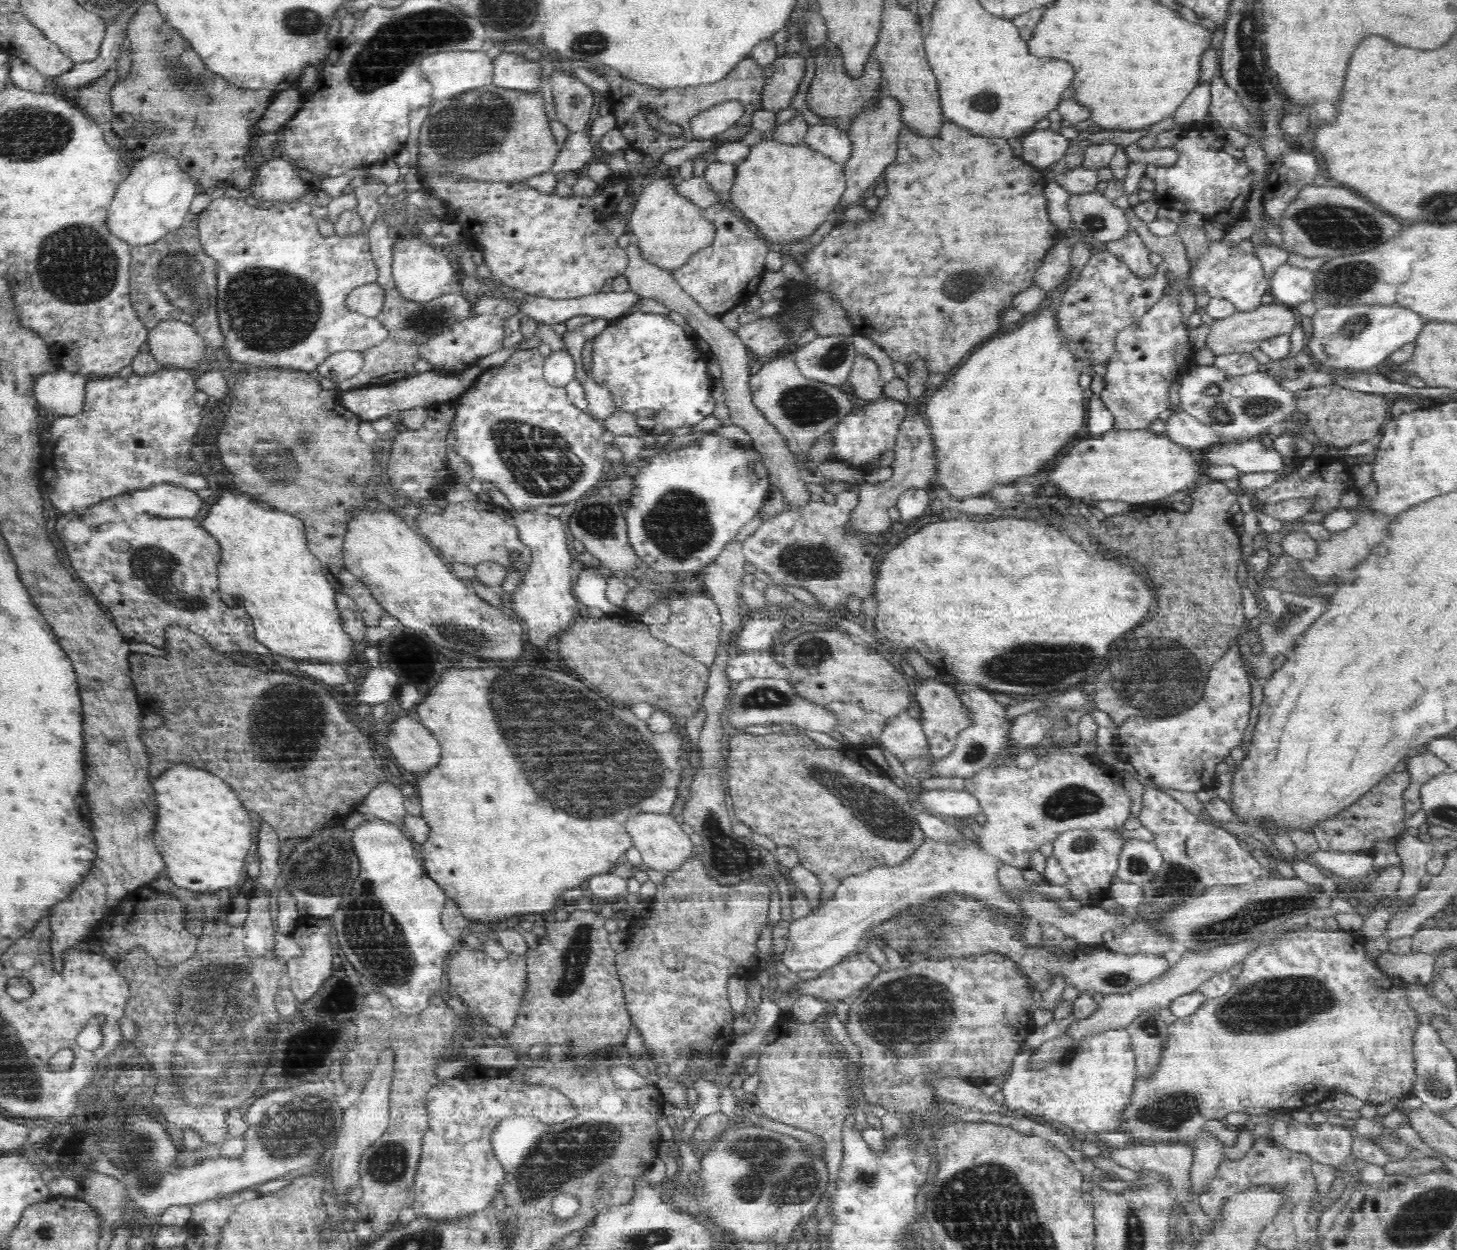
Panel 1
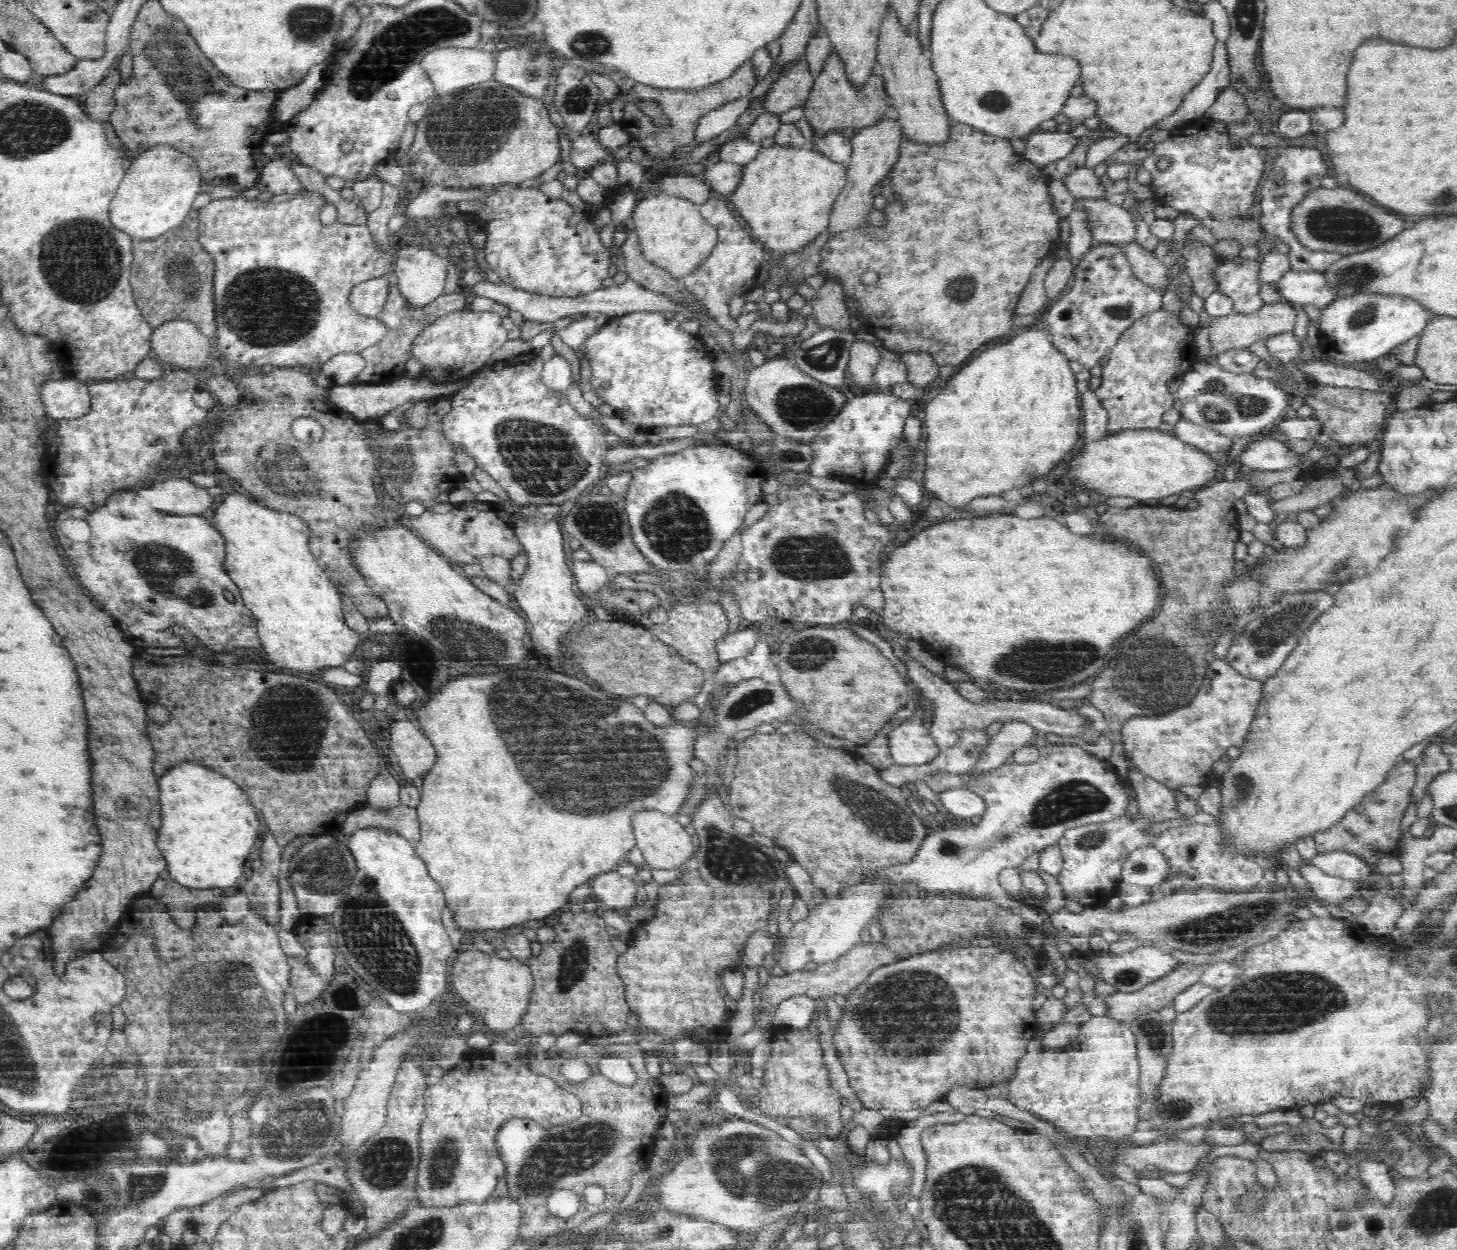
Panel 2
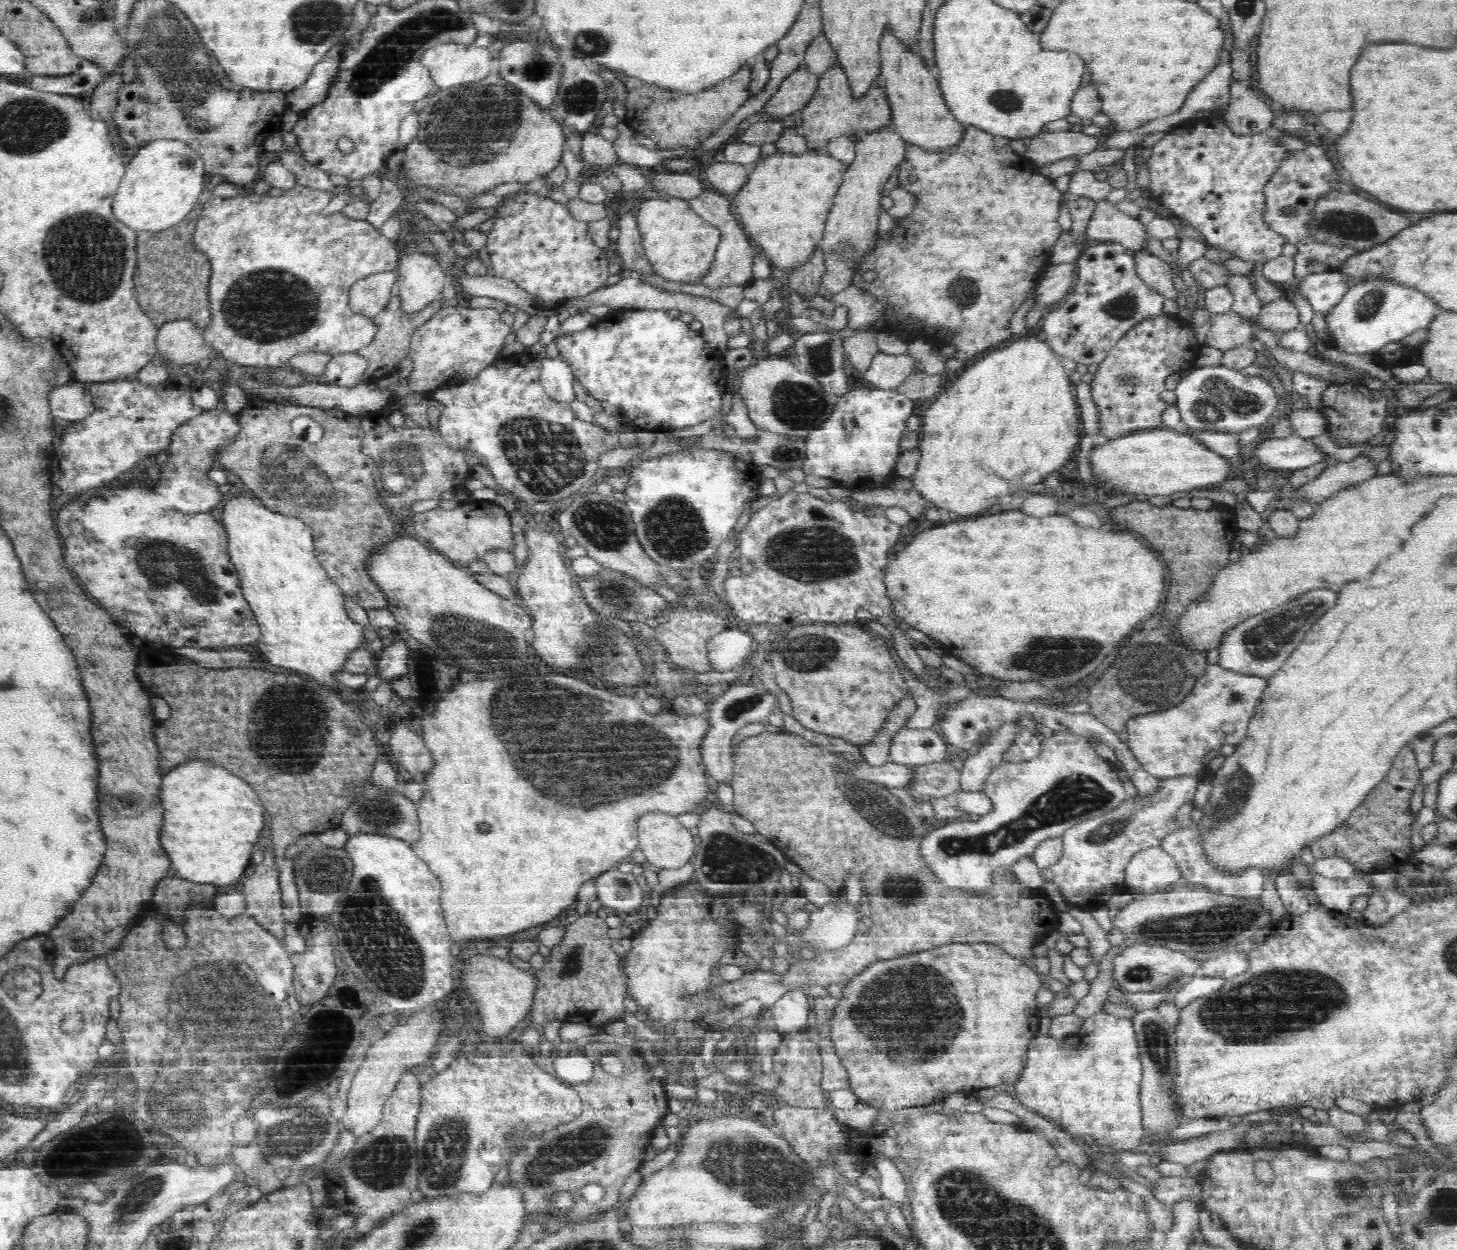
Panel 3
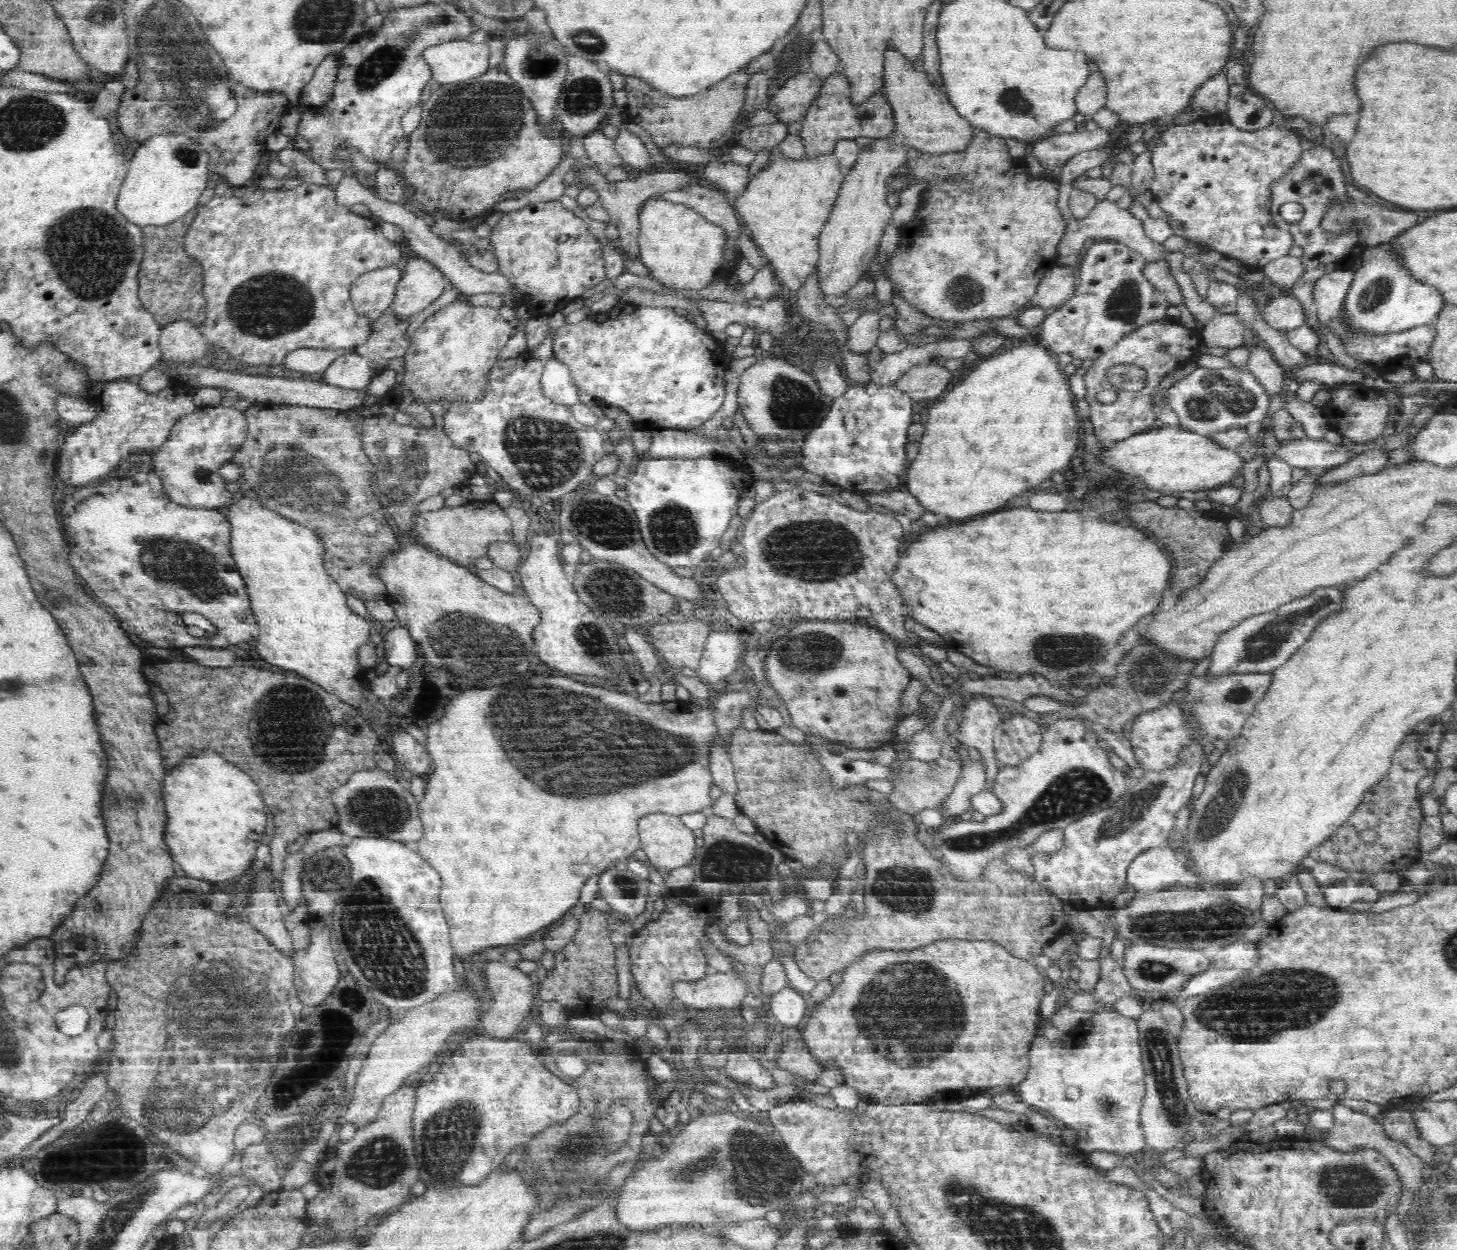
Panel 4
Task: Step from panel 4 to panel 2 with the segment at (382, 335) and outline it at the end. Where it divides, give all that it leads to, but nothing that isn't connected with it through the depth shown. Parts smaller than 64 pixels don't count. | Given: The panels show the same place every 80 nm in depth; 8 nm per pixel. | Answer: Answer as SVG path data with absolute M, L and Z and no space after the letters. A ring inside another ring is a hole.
M394 273L390 275L391 291L382 312L376 316L376 321L385 327L384 336L376 344L372 344L372 346L368 346L368 348L359 352L366 359L367 365L357 376L355 382L371 384L372 382L373 384L392 382L404 362L412 357L412 343L418 338L419 333L425 326L436 321L438 317L442 317L445 313L451 312L450 310L464 309L465 306L464 293L460 293L458 290L449 295L443 294L431 303L426 304L426 306L420 308L408 307L408 303L405 302L404 297L396 288L396 275Z

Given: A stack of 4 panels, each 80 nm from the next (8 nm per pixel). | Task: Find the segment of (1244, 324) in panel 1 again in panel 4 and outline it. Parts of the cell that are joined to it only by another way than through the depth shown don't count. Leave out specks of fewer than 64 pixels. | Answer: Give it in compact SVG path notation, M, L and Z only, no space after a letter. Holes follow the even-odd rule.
M1291 291L1275 293L1264 314L1267 324L1280 331L1289 331L1307 324L1308 311ZM1216 313L1208 324L1197 332L1205 346L1221 346L1228 349L1242 347L1244 325L1239 318Z

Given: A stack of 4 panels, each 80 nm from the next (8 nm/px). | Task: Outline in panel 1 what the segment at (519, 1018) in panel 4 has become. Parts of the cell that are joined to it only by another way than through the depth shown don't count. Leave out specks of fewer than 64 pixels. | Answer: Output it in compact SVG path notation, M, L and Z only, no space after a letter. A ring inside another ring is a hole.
M464 949L453 954L447 971L449 984L466 1007L482 1014L482 1020L486 1020L490 1026L501 1031L511 1030L516 1024L518 1011L528 988L525 957L510 954L505 959L495 960L484 951Z

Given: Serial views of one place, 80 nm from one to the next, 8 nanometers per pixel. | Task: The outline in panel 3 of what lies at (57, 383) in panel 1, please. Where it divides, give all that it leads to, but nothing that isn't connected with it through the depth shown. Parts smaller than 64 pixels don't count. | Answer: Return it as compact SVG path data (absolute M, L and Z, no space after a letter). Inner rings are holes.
M85 384L55 388L49 396L49 406L54 417L71 422L88 418L95 409Z

